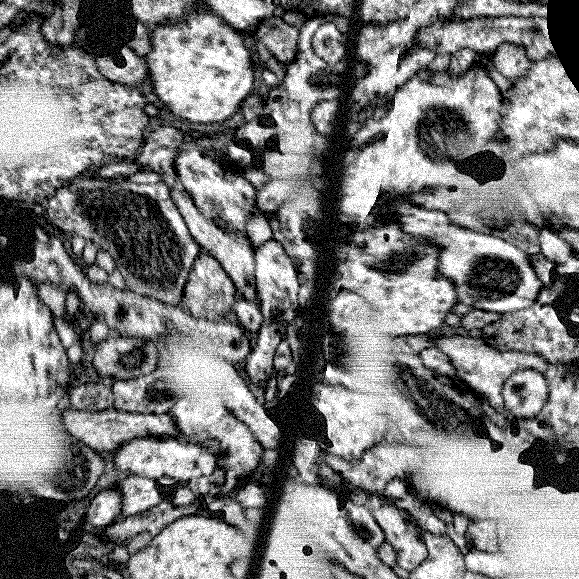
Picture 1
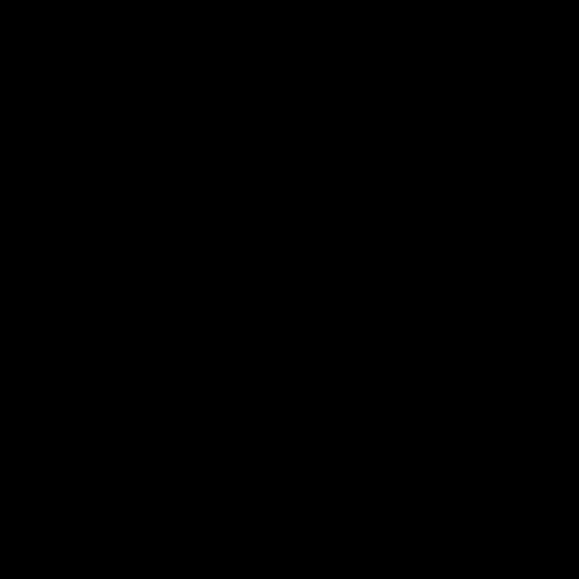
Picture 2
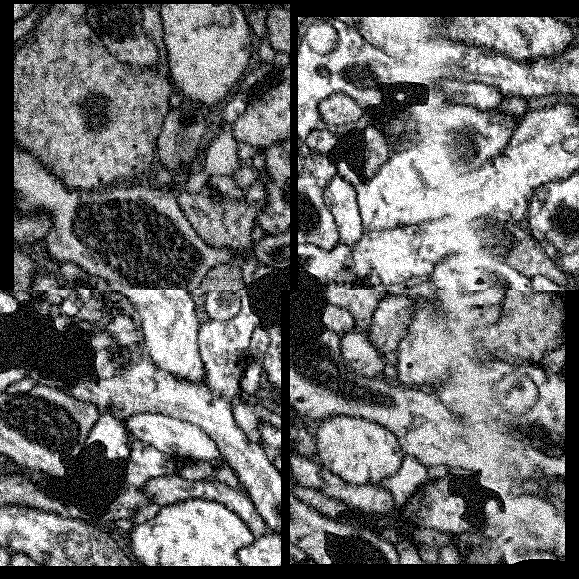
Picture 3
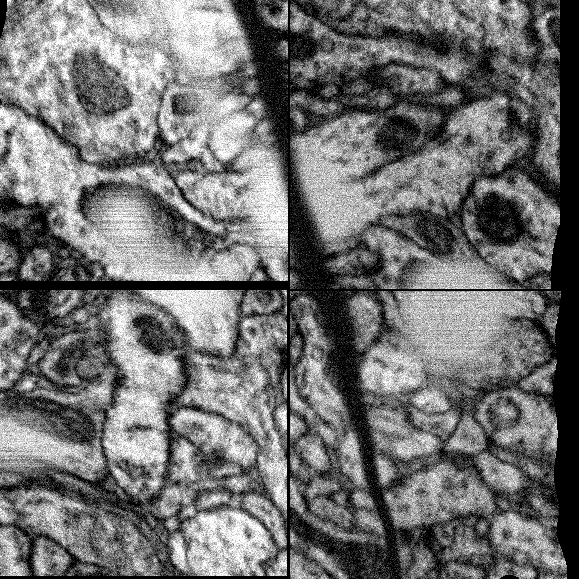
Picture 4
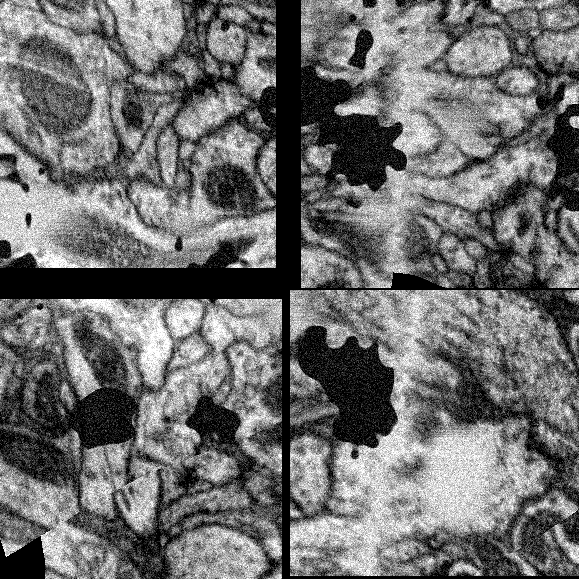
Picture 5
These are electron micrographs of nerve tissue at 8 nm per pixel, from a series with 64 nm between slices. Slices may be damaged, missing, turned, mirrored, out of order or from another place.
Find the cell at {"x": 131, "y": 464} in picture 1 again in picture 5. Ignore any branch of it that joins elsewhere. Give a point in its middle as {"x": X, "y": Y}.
{"x": 199, "y": 462}

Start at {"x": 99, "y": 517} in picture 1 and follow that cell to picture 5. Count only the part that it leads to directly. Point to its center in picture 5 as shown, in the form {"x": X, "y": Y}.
{"x": 101, "y": 370}

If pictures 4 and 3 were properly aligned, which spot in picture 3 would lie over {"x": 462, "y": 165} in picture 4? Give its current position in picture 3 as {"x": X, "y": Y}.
{"x": 529, "y": 175}

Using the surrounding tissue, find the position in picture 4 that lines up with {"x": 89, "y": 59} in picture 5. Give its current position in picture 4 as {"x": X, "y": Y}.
{"x": 140, "y": 62}

